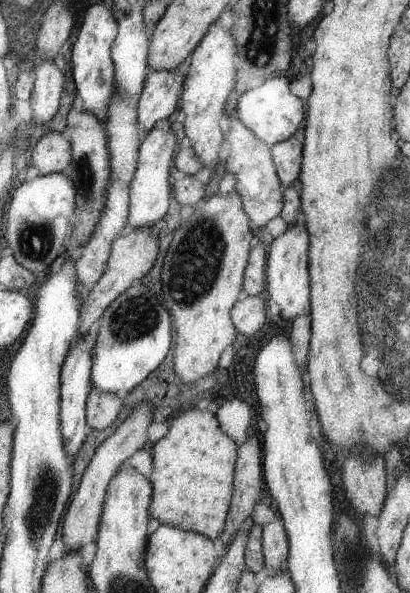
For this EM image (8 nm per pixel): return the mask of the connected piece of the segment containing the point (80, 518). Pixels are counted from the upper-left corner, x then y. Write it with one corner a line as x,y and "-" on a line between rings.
149,404
137,406
131,416
125,418
125,422
115,429
115,432
108,436
97,448
91,462
87,465
83,478
77,492
73,495
72,504
69,505
68,513
65,514
63,522
63,542
65,542
65,552
75,552
81,550
86,544
91,544
97,536
99,520
103,512
103,500
107,494
107,486
111,478
119,472
119,468
131,458
135,452
143,448
149,441
147,430
153,423
153,410

